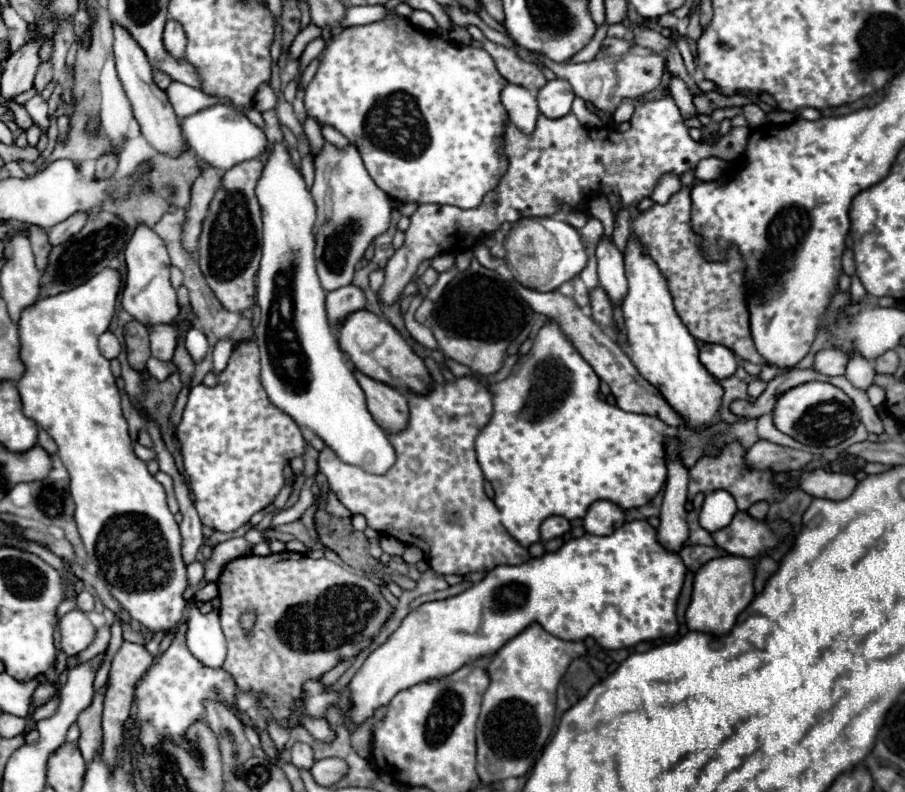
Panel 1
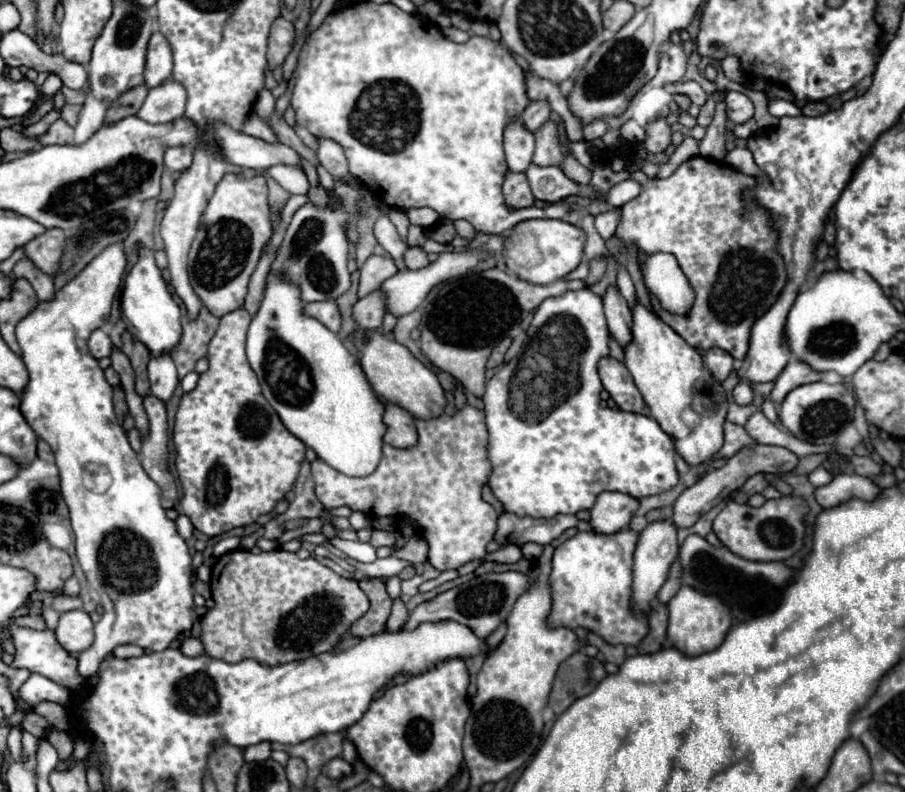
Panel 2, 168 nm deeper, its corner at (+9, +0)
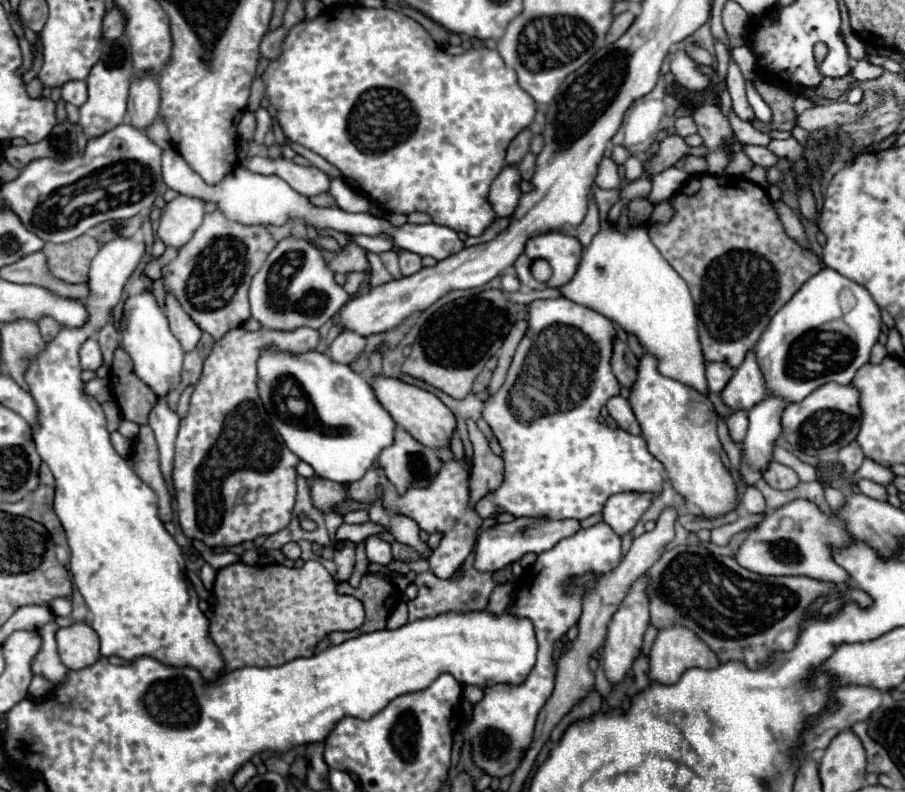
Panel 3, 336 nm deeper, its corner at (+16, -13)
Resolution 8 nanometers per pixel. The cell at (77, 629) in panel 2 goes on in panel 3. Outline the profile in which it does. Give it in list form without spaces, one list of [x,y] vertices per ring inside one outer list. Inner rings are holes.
[[[74,623],[56,633],[58,653],[68,669],[84,669],[94,665],[100,655],[98,633],[88,623]]]

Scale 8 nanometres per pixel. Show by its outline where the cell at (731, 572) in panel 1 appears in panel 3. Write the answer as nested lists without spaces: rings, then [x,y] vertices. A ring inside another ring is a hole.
[[[680,627],[680,629],[662,629],[652,645],[652,651],[648,655],[648,663],[650,663],[650,671],[648,677],[652,683],[662,683],[662,685],[672,685],[680,679],[680,675],[686,669],[692,667],[700,667],[700,669],[714,669],[718,667],[718,657],[708,649],[708,645],[704,645],[704,641],[700,641],[698,637],[692,637],[692,633],[688,633],[688,629]]]

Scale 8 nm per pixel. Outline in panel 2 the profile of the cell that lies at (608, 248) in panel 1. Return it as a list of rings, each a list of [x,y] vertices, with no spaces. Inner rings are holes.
[[[615,284],[607,286],[607,292],[603,296],[603,308],[609,332],[617,338],[621,346],[625,346],[627,340],[631,340],[631,310]]]

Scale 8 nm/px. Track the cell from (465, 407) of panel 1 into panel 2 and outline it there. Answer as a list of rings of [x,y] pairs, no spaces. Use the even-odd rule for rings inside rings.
[[[469,404],[455,410],[455,414],[441,414],[431,420],[415,418],[419,440],[411,448],[395,448],[383,444],[383,458],[377,470],[363,478],[353,478],[337,472],[323,460],[311,462],[311,472],[315,480],[315,494],[323,502],[327,510],[349,506],[355,512],[363,512],[367,516],[379,518],[389,516],[395,520],[397,526],[411,524],[429,544],[429,564],[439,572],[457,570],[467,562],[485,560],[487,544],[495,538],[497,532],[497,510],[481,498],[481,488],[487,482],[491,472],[491,462],[487,460],[487,428],[485,428],[485,414]]]

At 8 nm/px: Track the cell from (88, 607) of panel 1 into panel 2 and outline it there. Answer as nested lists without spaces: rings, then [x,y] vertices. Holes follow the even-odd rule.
[[[55,596],[53,600],[53,610],[57,612],[69,612],[69,610],[77,610],[83,606],[81,596]]]

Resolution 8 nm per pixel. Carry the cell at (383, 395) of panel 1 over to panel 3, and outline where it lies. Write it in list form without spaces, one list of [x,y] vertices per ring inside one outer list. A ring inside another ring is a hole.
[[[400,427],[396,429],[394,445],[384,449],[378,461],[398,495],[404,495],[410,487],[428,487],[444,465],[434,449],[418,443]]]

